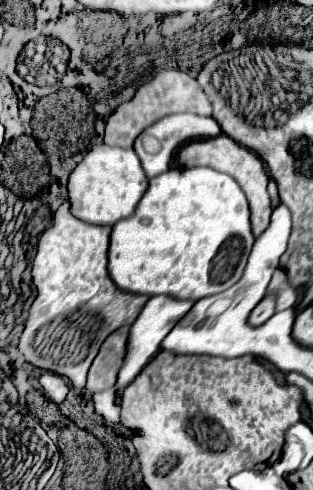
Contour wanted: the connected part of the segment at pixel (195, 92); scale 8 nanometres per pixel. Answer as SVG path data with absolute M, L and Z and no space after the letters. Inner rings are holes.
M160 69L154 74L154 78L146 84L142 84L136 92L136 96L124 104L120 104L114 114L106 122L106 136L104 144L108 146L120 146L120 148L132 148L134 140L154 122L162 120L166 114L176 112L192 112L192 114L212 114L210 100L196 78L188 76L186 72L178 69Z

